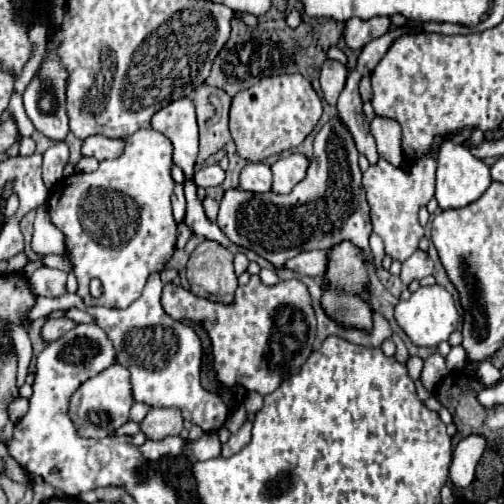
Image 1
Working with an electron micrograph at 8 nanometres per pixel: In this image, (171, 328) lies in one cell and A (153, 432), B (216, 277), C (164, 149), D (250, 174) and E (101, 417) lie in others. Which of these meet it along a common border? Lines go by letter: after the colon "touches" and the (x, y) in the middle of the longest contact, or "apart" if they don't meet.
A: touches (171, 407)
B: apart
C: touches (116, 307)
D: apart
E: touches (130, 378)

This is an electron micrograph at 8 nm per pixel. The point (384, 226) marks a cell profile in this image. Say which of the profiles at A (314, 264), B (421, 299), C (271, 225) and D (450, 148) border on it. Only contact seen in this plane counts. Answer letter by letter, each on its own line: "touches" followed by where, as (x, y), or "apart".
A: apart
B: apart
C: touches (367, 201)
D: touches (436, 167)

